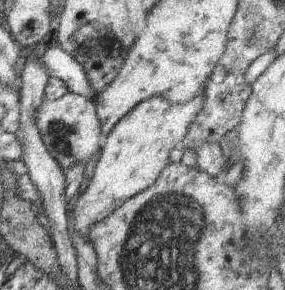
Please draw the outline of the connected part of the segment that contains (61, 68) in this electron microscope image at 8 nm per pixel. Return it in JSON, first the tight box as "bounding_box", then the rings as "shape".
{"bounding_box":[39,43,96,100],"shape":[[[50,43],[44,55],[39,59],[45,66],[49,77],[62,79],[69,92],[85,96],[90,100],[94,99],[96,93],[90,86],[85,70],[57,43]]]}

